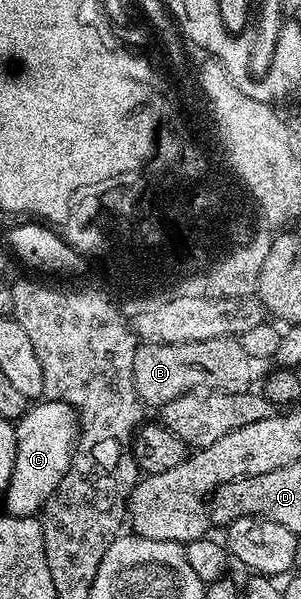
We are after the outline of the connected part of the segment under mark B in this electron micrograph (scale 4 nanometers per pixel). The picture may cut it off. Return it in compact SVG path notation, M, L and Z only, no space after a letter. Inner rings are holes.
M221 336L220 338L212 338L204 342L184 342L183 344L151 344L149 342L139 343L136 350L136 358L132 362L132 378L136 382L136 394L142 399L143 405L154 407L154 410L161 410L168 402L172 402L184 392L193 392L195 390L213 390L216 392L248 392L251 391L254 380L255 361L250 359L250 355L244 350L241 339Z

